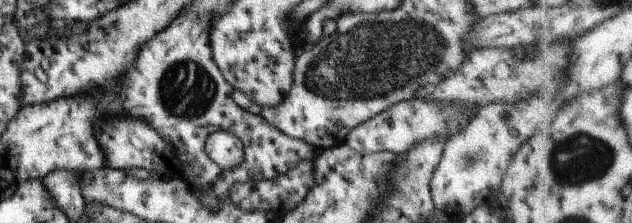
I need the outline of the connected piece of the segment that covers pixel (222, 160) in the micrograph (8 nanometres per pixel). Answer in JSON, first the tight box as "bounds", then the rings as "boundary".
{"bounds":[205,132,243,170],"boundary":[[[214,132],[205,139],[206,155],[221,169],[231,170],[243,165],[243,145],[228,132]]]}

